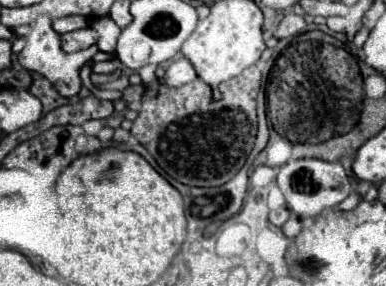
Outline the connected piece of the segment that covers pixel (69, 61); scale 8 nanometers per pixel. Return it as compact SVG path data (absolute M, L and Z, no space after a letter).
M41 16L39 20L35 20L31 24L31 32L25 36L27 44L25 48L21 50L19 54L19 64L27 70L33 70L41 76L45 76L55 88L57 92L63 96L63 98L75 98L79 96L79 90L81 90L81 78L79 78L79 68L91 60L91 56L99 50L97 44L95 46L89 46L87 50L79 50L79 52L73 52L73 54L67 54L61 50L61 42L59 42L59 34L51 28L51 18L47 16Z

